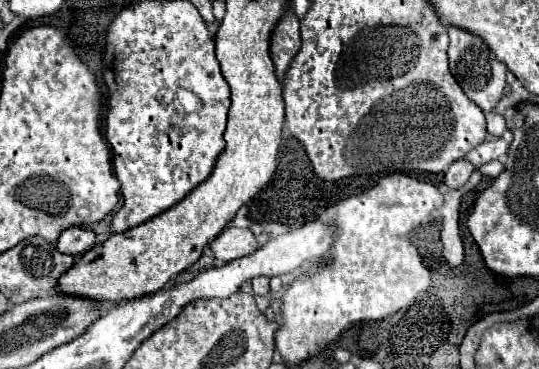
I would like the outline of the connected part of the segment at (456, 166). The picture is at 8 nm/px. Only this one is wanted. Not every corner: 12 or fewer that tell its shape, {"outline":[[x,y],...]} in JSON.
{"outline":[[456,159],[446,173],[450,189],[462,187],[474,171],[466,159]]}

